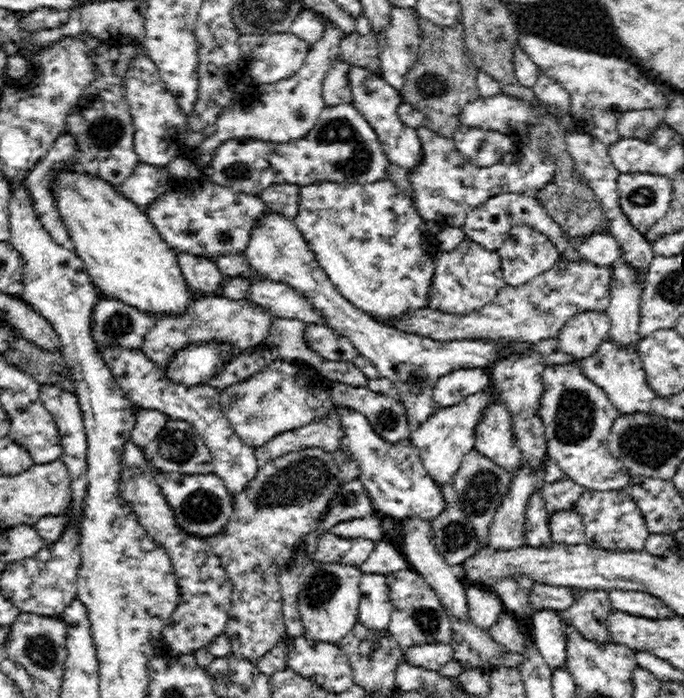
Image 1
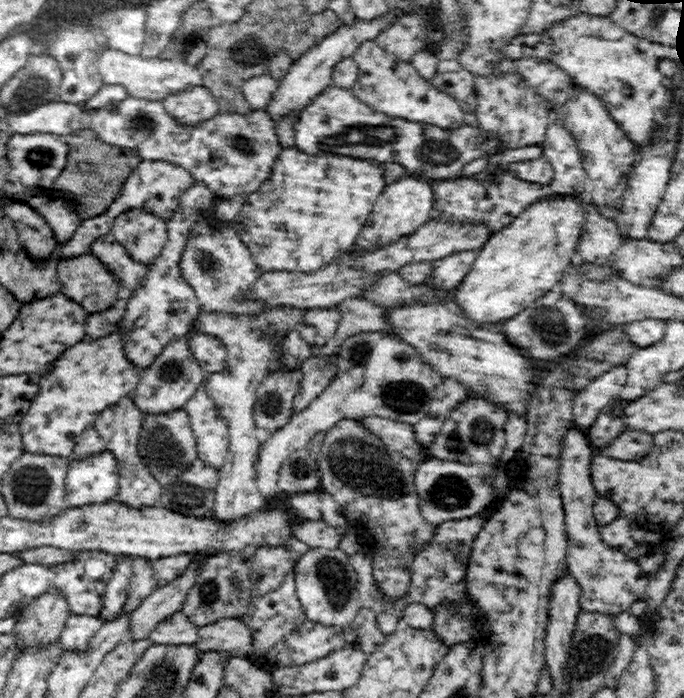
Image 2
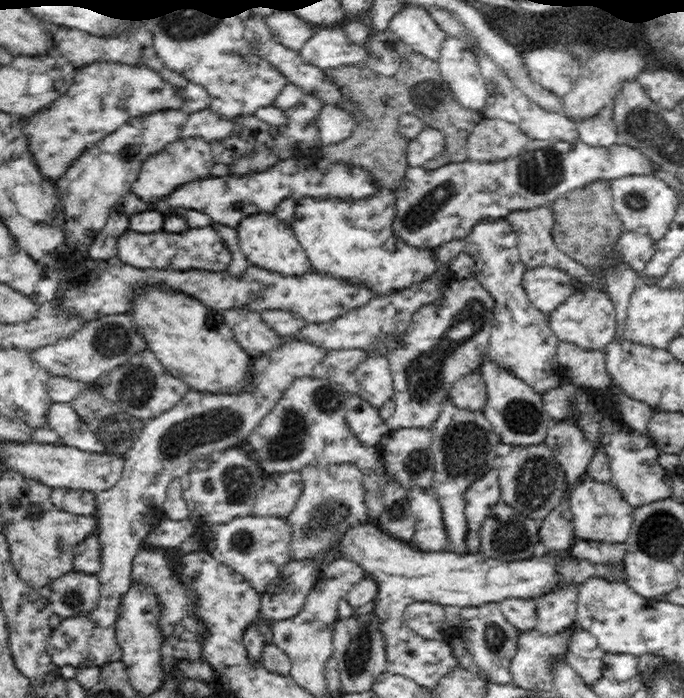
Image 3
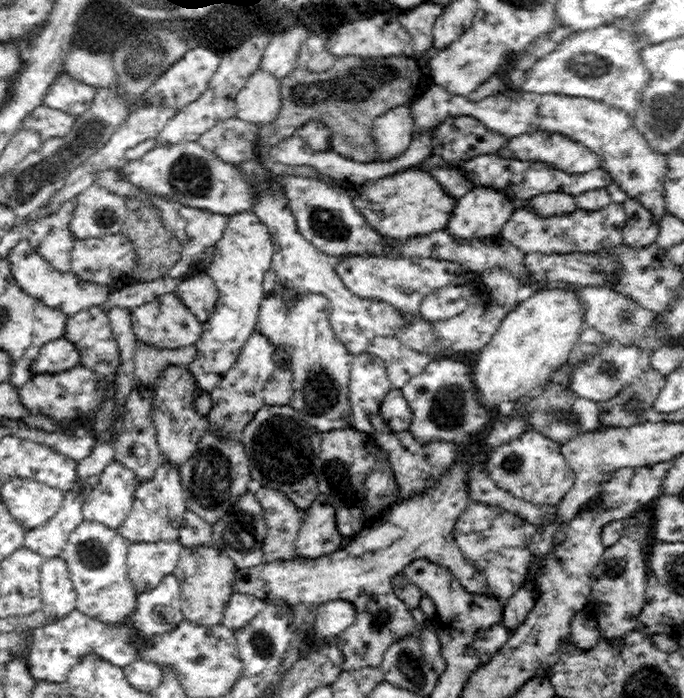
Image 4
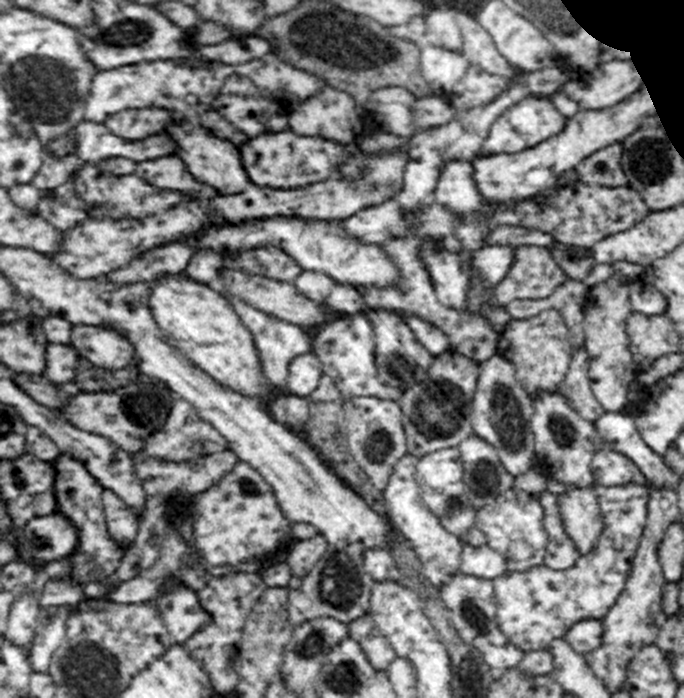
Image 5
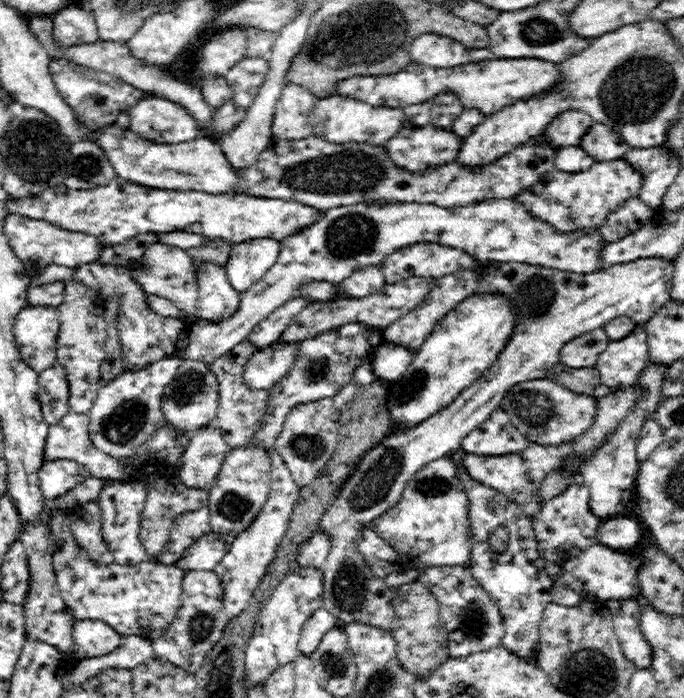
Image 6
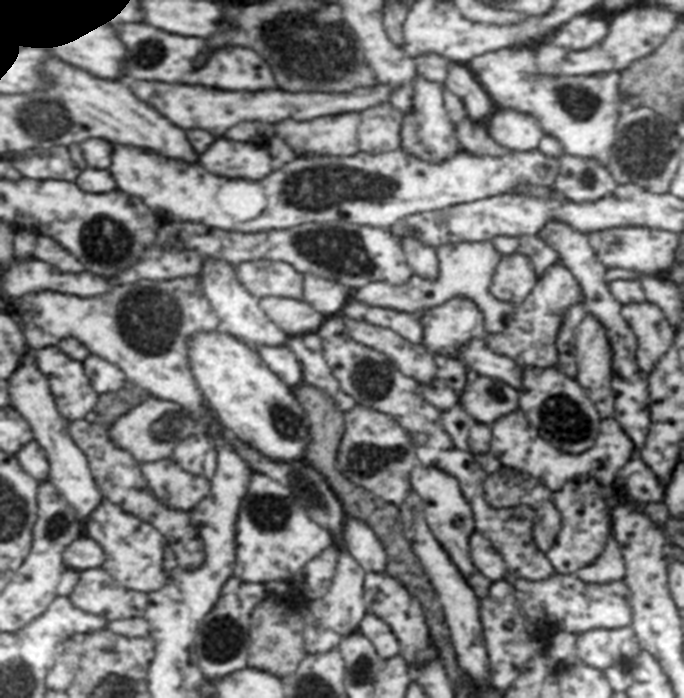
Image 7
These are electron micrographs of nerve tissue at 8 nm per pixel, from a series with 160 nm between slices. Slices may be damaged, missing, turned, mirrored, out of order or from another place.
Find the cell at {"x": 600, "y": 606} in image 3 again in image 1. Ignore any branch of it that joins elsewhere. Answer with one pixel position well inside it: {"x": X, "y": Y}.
{"x": 547, "y": 625}

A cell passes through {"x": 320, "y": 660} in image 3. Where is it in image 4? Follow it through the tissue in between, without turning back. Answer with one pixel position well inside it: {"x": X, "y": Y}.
{"x": 459, "y": 615}

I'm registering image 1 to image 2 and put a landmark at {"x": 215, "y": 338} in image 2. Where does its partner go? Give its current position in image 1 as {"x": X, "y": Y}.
{"x": 440, "y": 368}

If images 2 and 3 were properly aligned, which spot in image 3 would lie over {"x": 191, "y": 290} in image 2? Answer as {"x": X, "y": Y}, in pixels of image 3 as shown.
{"x": 502, "y": 336}

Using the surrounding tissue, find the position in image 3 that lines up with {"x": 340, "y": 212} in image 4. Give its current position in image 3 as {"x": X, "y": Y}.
{"x": 387, "y": 217}

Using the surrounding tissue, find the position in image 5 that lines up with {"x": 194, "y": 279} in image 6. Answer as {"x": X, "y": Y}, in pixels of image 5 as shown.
{"x": 486, "y": 281}

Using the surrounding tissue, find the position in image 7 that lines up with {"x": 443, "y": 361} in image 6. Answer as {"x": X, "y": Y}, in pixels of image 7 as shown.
{"x": 247, "y": 378}

